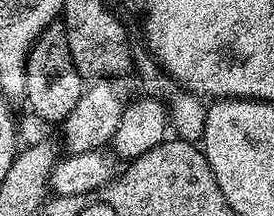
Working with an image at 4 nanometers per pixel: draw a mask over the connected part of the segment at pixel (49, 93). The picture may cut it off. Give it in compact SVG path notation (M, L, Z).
M53 23L34 40L26 60L24 87L25 104L30 104L31 111L42 121L61 123L72 111L72 107L80 103L84 78L80 75L80 71L76 71L76 63L72 63L72 51L68 51L65 25Z

